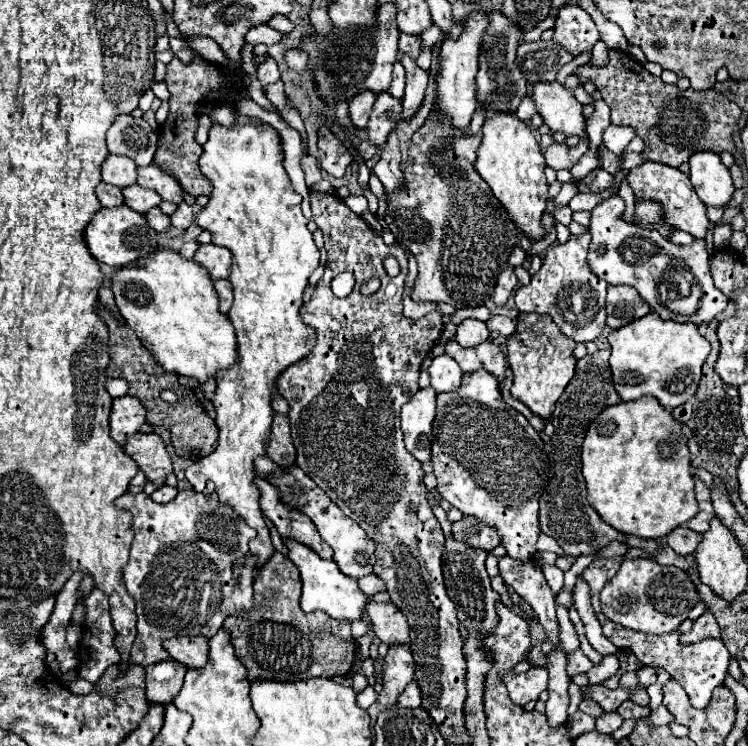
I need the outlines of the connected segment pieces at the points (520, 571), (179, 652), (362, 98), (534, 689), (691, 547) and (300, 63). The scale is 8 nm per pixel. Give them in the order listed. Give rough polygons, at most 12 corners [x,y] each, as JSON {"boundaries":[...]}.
{"boundaries":[[[500,557],[500,577],[558,645],[554,595],[536,561]],[[204,637],[164,641],[170,657],[186,667],[204,667]],[[360,93],[348,105],[350,121],[364,129],[376,95]],[[546,669],[506,673],[504,683],[516,705],[538,701],[548,689]],[[676,527],[666,543],[678,555],[696,551],[702,535]],[[292,49],[286,57],[288,65],[298,73],[308,71],[308,55]]]}

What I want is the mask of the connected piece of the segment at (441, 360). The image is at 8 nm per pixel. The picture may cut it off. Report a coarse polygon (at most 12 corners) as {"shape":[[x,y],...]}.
{"shape":[[450,355],[428,367],[436,393],[460,387],[462,369]]}

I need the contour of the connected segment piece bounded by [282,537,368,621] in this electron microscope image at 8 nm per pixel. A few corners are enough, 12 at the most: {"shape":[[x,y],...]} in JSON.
{"shape":[[284,537],[302,611],[360,621],[368,597],[334,561]]}

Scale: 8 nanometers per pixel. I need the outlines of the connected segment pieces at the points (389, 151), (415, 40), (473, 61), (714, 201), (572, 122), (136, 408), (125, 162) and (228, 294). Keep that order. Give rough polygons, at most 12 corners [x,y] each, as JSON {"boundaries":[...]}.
{"boundaries":[[[392,131],[372,173],[392,191],[402,185],[400,147]],[[400,33],[398,61],[400,55],[416,59],[420,55],[420,35]],[[484,11],[470,13],[458,41],[440,47],[440,113],[458,131],[476,111]],[[698,151],[688,161],[690,183],[704,205],[724,207],[730,171],[718,153]],[[560,83],[530,99],[552,133],[586,137],[582,105]],[[130,395],[112,401],[110,435],[124,445],[146,423],[142,403]],[[110,155],[102,181],[128,187],[136,183],[136,163]],[[228,279],[214,281],[214,291],[220,299],[218,309],[230,311],[232,287]]]}

